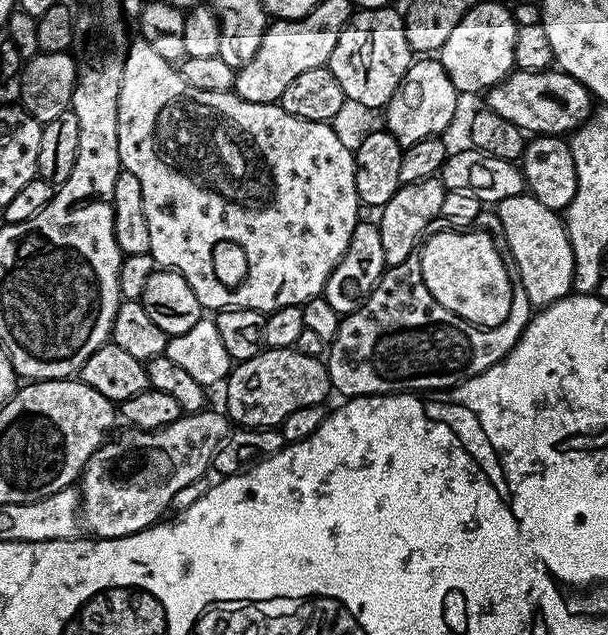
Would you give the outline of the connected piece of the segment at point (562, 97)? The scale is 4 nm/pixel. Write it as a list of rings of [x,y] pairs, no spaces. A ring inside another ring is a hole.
[[[557,69],[528,73],[513,70],[503,83],[498,83],[485,92],[485,106],[500,113],[500,117],[512,121],[521,131],[535,135],[569,136],[577,127],[582,126],[592,114],[592,96],[590,90],[576,77]]]

